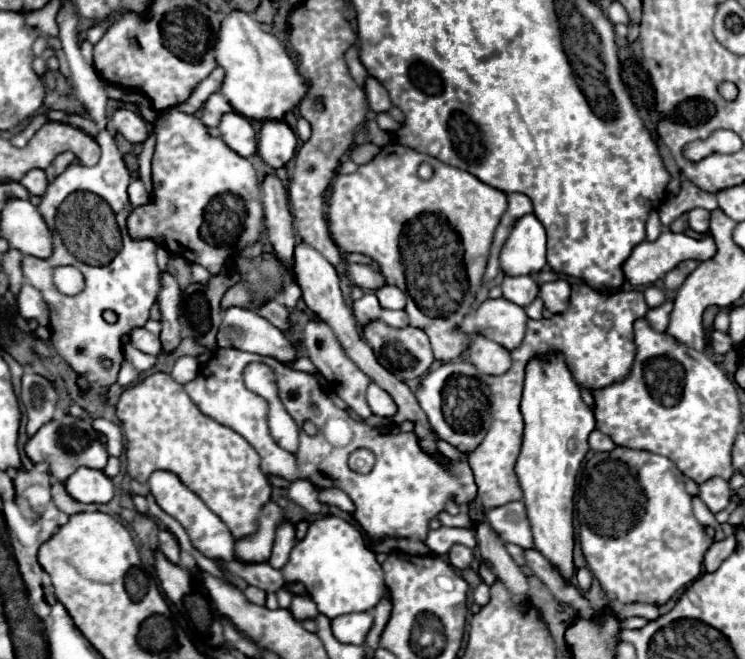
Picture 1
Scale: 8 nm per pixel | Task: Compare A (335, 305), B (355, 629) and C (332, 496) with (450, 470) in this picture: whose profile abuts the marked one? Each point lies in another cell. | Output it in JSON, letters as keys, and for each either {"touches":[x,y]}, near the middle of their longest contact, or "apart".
{"A":{"touches":[421,445]},"B":"apart","C":{"touches":[342,491]}}

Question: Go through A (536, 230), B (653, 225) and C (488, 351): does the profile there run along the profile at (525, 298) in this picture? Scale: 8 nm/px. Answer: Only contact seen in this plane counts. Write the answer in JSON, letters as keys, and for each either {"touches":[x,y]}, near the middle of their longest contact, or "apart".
{"A":{"touches":[516,275]},"B":"apart","C":"apart"}

